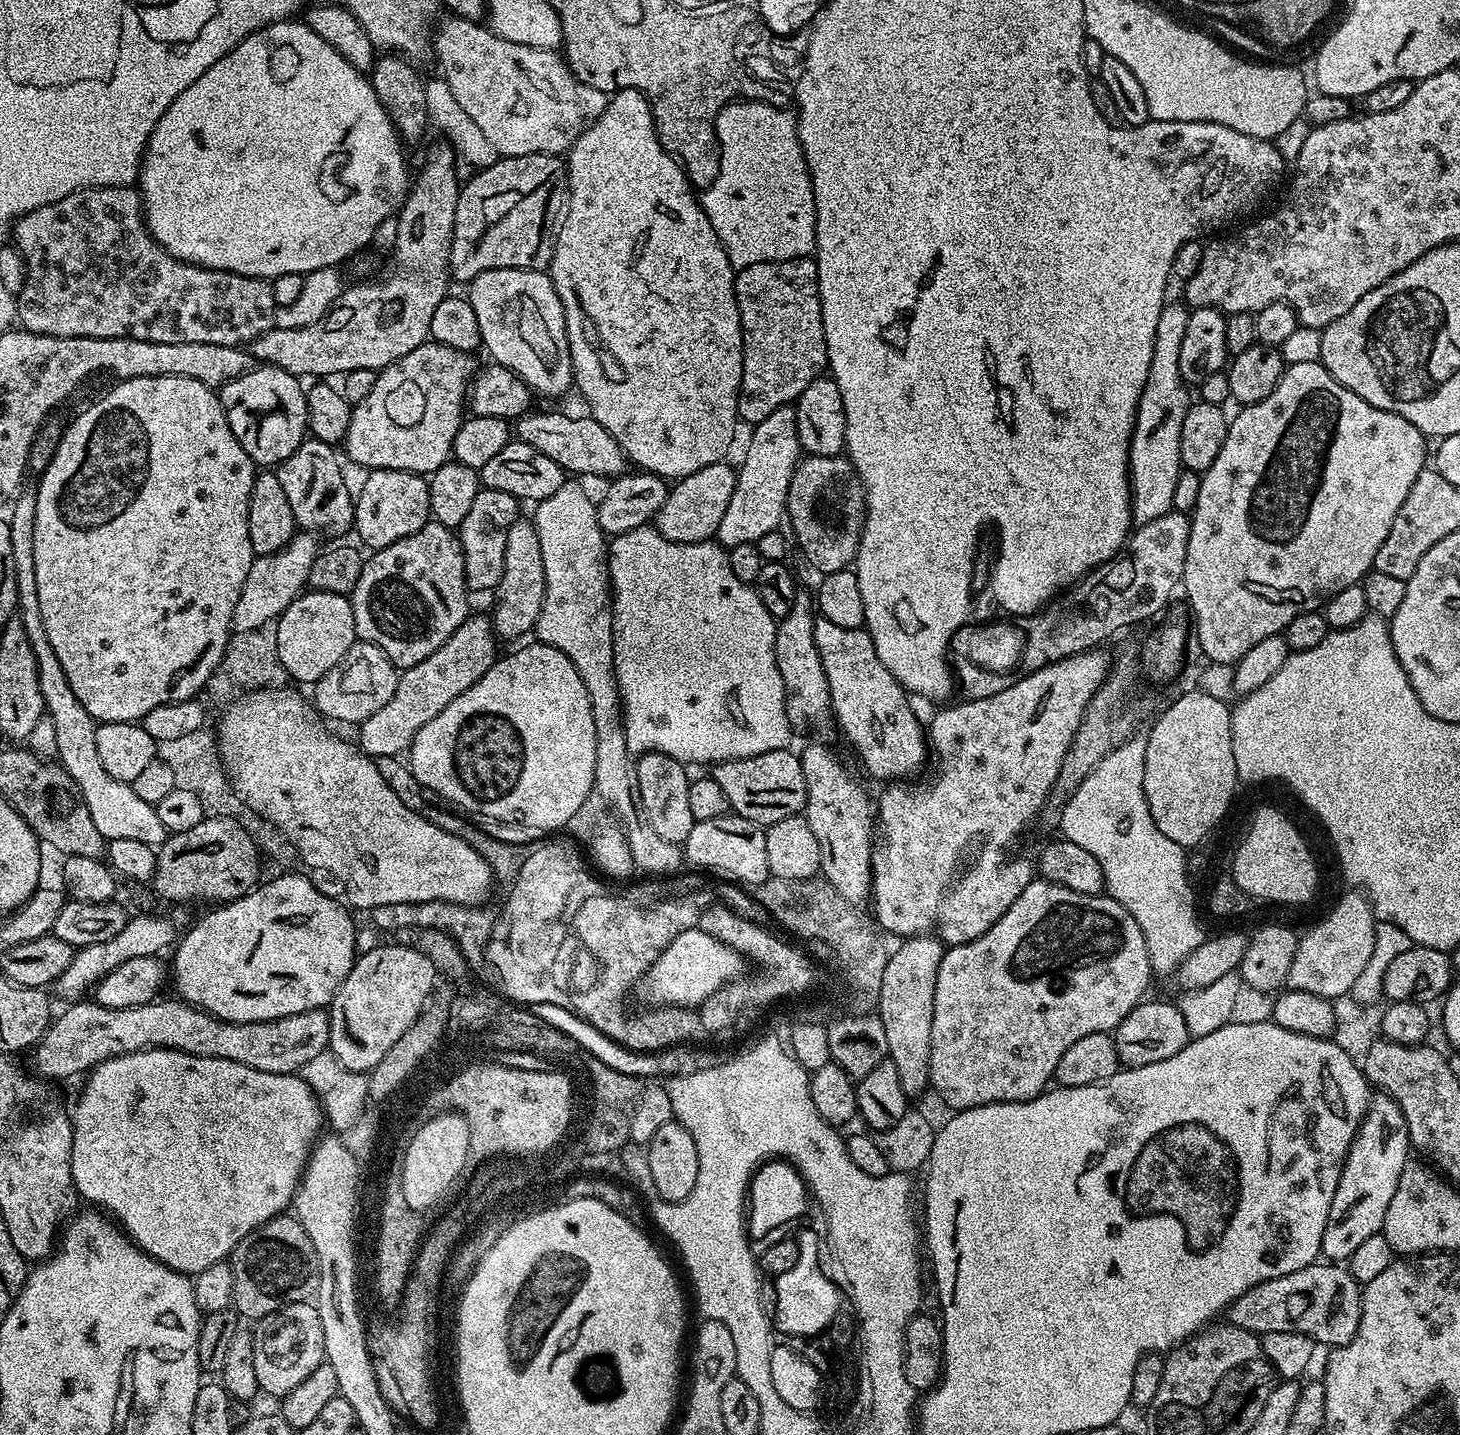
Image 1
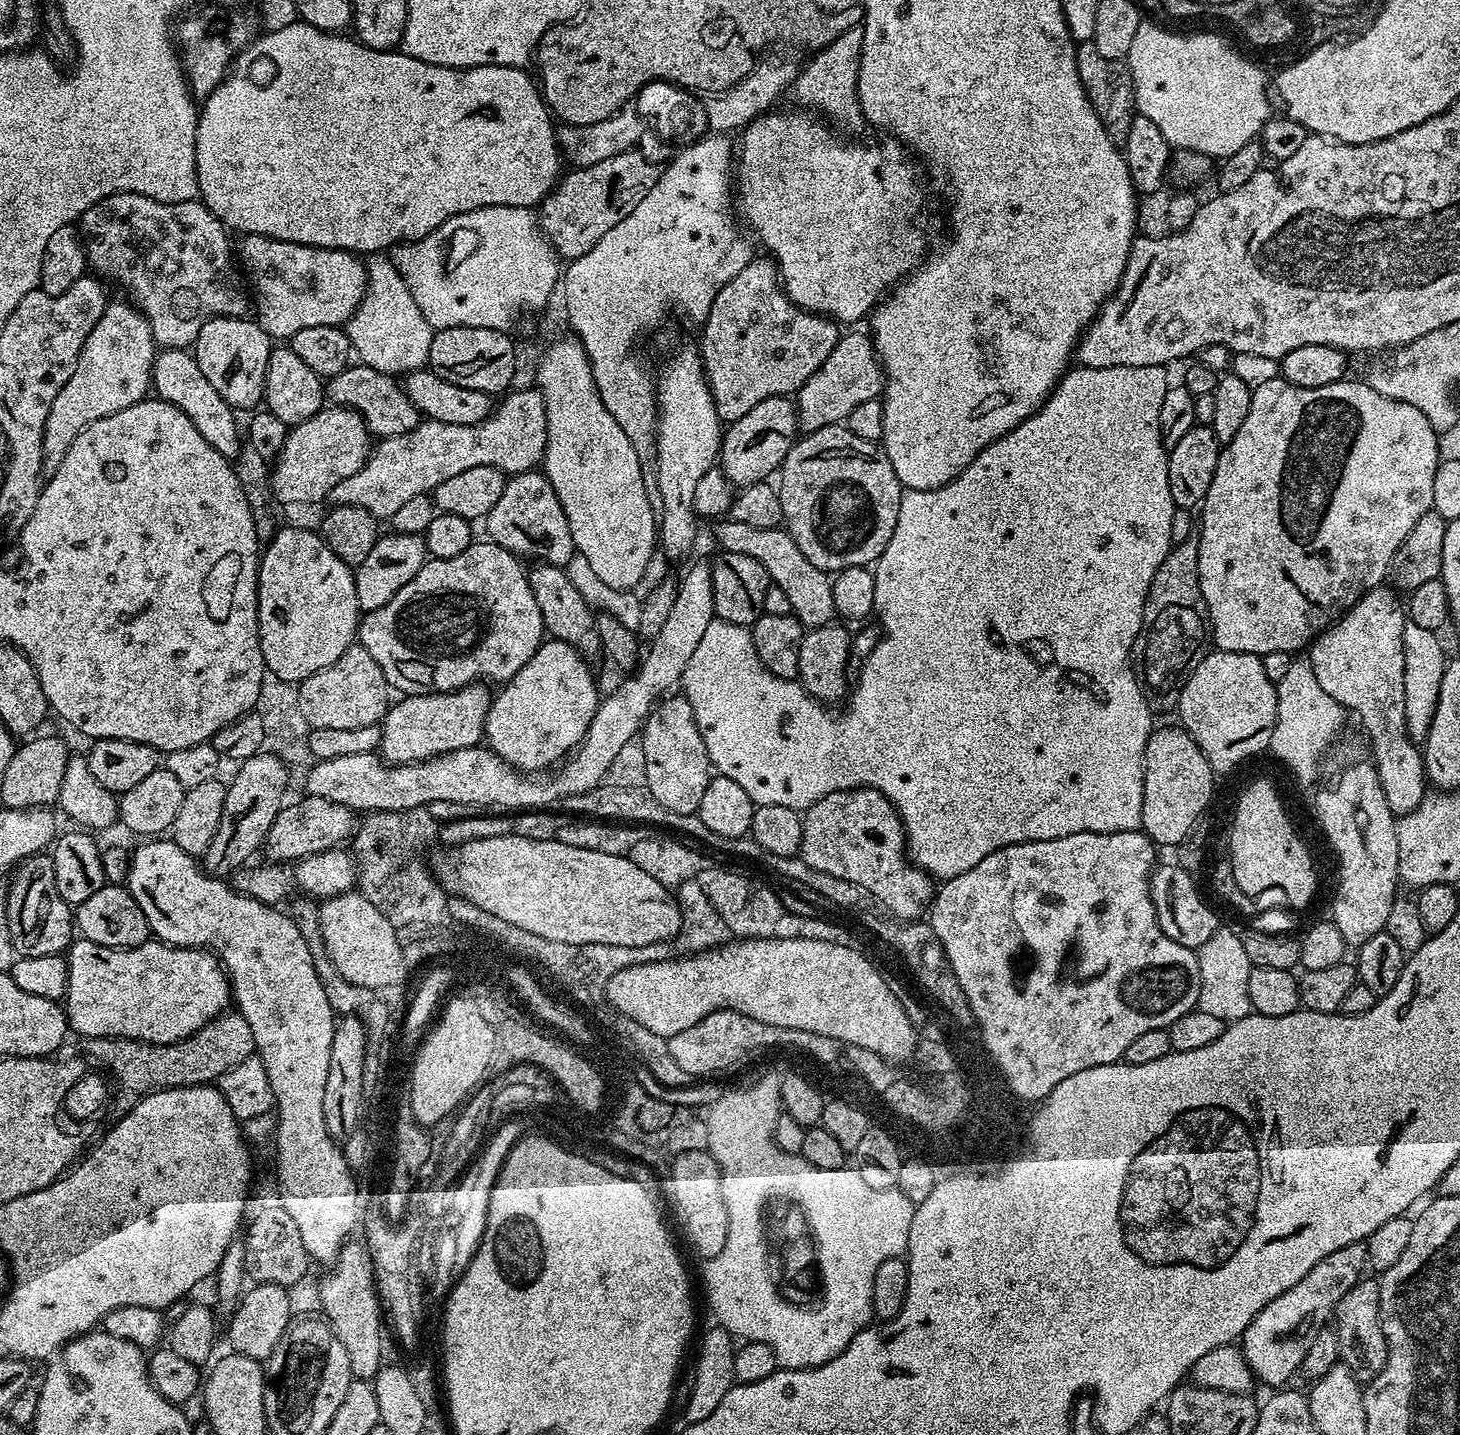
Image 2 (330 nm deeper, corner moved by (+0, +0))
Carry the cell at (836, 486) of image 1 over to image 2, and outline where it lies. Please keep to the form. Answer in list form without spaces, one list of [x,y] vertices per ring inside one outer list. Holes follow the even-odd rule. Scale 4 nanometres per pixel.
[[[838,423],[822,426],[818,430],[801,435],[797,439],[780,464],[778,491],[782,502],[782,514],[784,515],[783,527],[794,538],[794,542],[798,542],[798,550],[802,550],[802,554],[806,554],[806,558],[810,558],[810,562],[814,562],[814,566],[818,566],[818,570],[835,574],[850,566],[872,566],[880,559],[882,550],[886,550],[886,542],[890,542],[890,538],[894,534],[894,526],[898,522],[898,506],[902,495],[902,485],[898,474],[894,474],[894,466],[890,466],[888,456],[879,443],[866,442],[866,438],[858,438],[858,434],[850,434],[847,426]]]

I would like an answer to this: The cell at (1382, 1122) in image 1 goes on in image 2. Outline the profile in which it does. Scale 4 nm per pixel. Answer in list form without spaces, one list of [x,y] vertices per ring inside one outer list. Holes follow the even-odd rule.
[[[1367,1243],[1334,1250],[1334,1254],[1326,1254],[1326,1258],[1322,1258],[1322,1262],[1318,1262],[1302,1282],[1298,1282],[1298,1286],[1290,1286],[1286,1294],[1278,1294],[1274,1302],[1258,1313],[1243,1334],[1242,1347],[1246,1362],[1261,1385],[1287,1385],[1284,1383],[1300,1372],[1306,1350],[1310,1350],[1314,1338],[1318,1338],[1320,1331],[1333,1319],[1336,1305],[1361,1280],[1367,1268]]]

